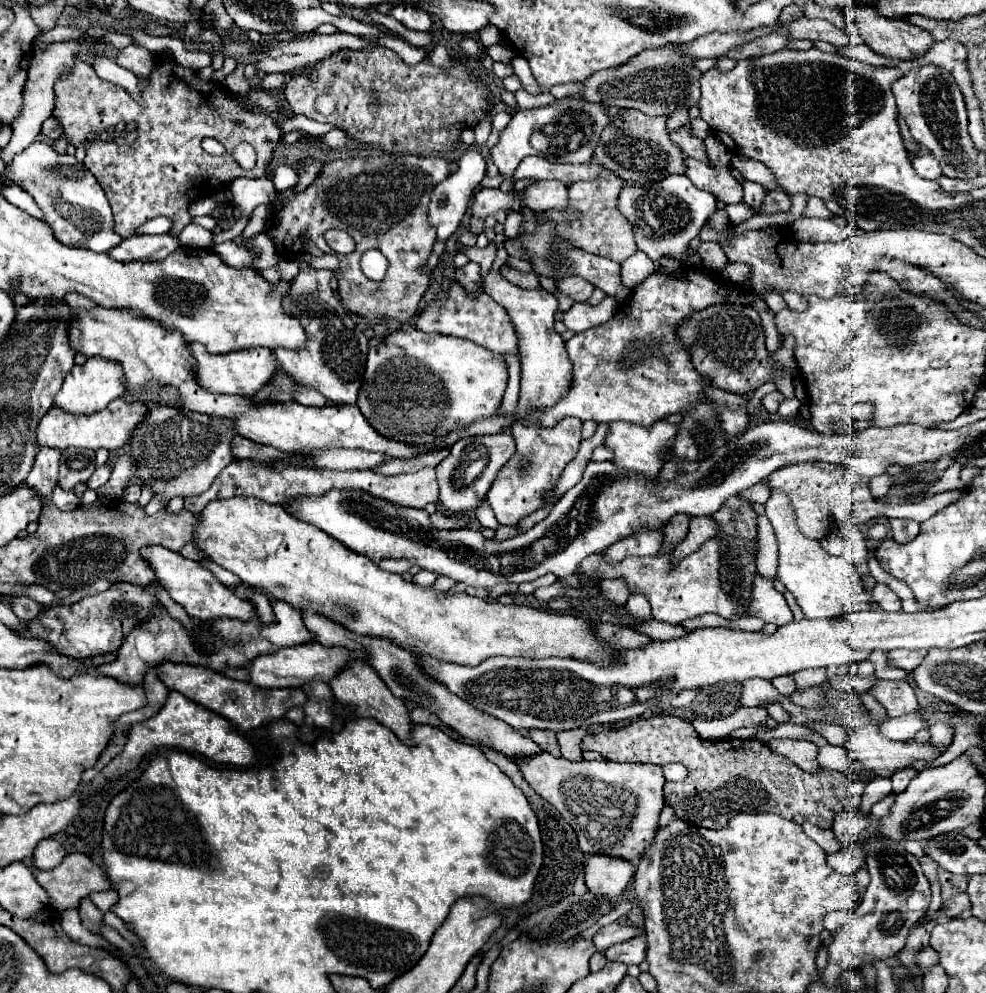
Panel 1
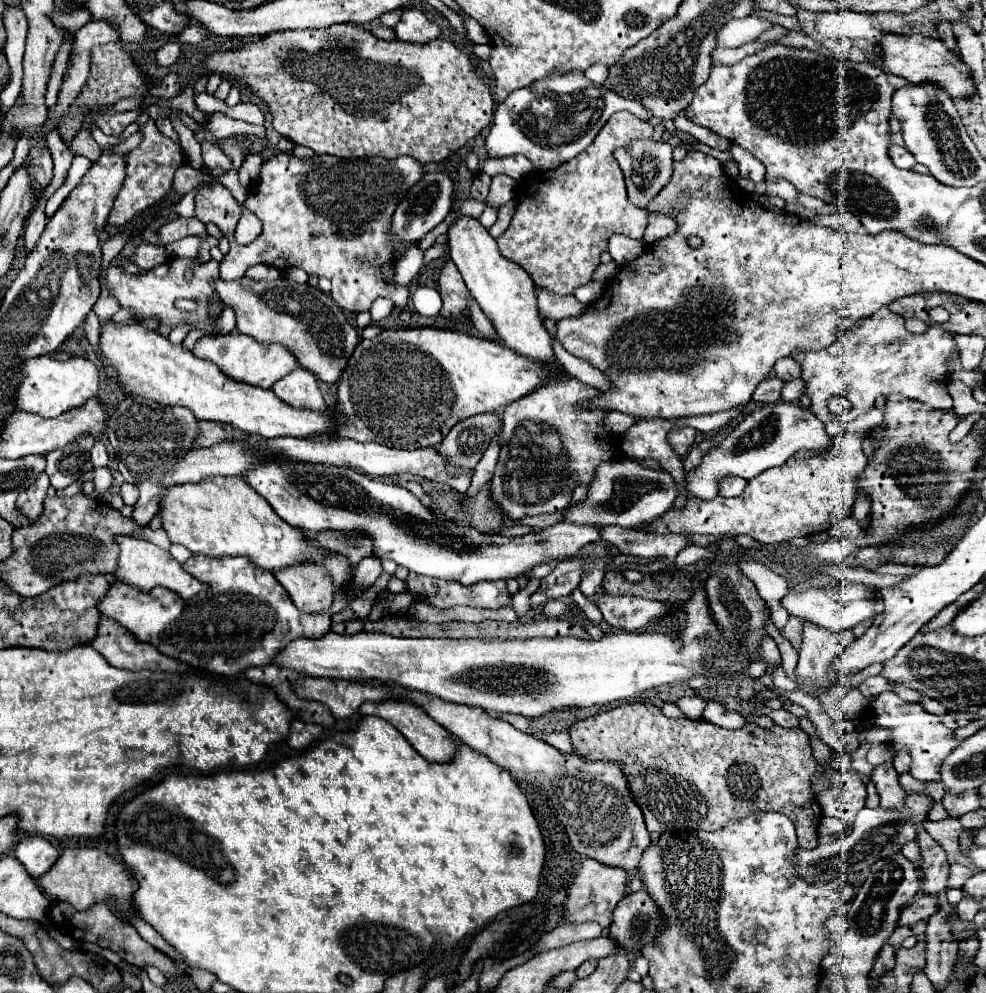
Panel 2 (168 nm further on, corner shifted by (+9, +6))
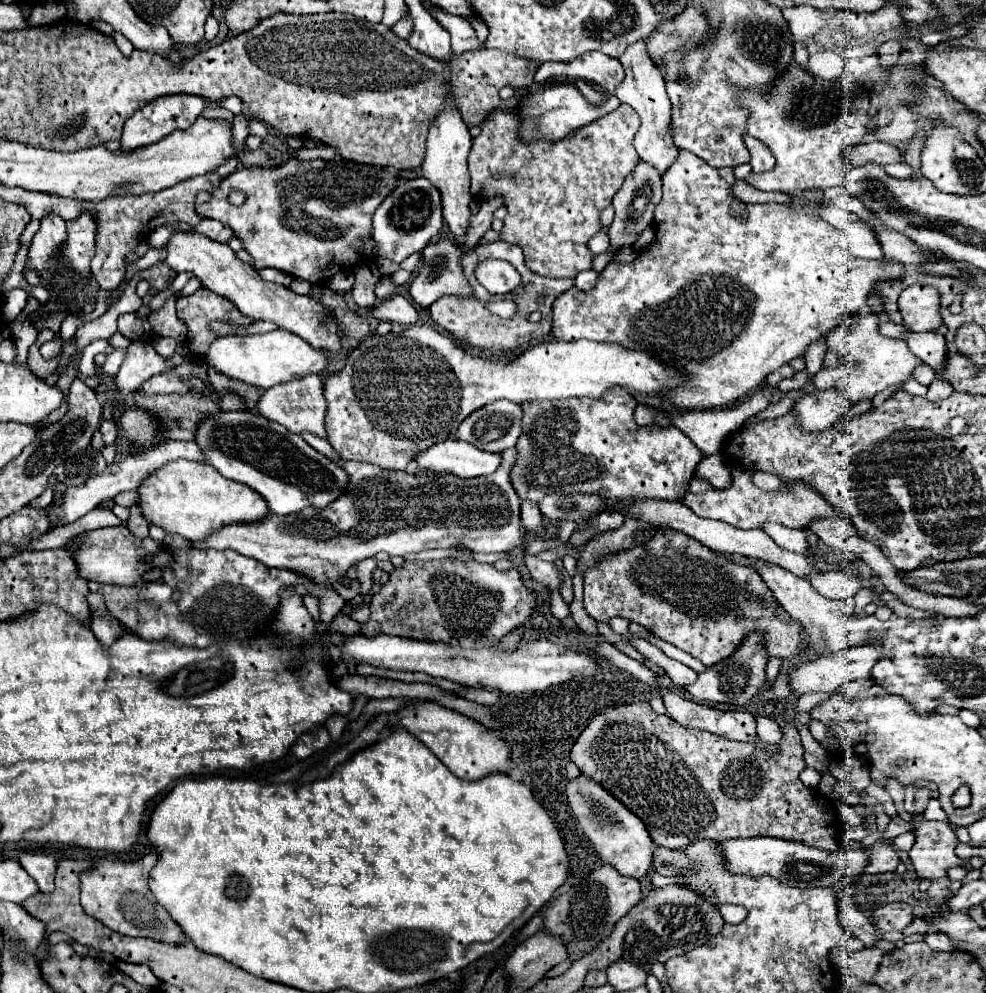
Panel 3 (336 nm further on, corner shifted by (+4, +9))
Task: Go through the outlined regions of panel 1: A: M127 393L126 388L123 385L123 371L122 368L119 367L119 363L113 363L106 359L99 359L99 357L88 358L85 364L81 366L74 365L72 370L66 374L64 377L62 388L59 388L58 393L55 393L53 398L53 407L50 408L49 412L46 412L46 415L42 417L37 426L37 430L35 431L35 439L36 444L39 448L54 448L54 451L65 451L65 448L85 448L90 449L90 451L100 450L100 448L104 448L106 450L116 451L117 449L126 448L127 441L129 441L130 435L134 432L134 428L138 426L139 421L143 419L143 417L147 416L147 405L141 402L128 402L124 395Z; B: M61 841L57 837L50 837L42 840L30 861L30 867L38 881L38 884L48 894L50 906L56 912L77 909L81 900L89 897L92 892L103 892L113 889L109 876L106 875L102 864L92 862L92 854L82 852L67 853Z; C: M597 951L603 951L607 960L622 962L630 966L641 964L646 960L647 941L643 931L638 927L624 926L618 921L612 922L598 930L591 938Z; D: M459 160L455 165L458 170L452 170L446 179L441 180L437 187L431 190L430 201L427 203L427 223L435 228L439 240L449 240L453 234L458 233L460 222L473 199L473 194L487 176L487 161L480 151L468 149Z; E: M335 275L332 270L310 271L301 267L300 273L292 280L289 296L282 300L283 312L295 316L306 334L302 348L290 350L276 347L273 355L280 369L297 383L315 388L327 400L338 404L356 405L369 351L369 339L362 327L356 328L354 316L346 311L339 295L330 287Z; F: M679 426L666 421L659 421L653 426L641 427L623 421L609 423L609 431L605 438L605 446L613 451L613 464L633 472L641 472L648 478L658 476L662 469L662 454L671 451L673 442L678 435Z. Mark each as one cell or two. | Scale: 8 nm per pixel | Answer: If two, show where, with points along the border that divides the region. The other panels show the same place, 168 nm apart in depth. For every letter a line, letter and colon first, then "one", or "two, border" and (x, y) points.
A: two, border (123, 396), (115, 397), (101, 409), (87, 414), (69, 413), (60, 407), (53, 406)
B: two, border (66, 852), (59, 864), (49, 870), (39, 869), (30, 864)
C: two, border (642, 933), (629, 939), (612, 943), (602, 950)
D: one
E: one
F: one

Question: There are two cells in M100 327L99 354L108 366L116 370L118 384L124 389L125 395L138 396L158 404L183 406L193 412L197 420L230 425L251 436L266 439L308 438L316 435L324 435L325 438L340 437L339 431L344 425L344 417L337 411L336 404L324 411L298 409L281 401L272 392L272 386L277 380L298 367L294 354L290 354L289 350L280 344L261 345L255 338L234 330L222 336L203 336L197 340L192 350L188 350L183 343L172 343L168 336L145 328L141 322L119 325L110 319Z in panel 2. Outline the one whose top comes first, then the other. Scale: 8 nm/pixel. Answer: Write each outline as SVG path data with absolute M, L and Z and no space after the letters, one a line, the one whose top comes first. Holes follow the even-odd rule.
M112 319L100 326L99 354L105 363L112 366L117 372L118 384L128 396L138 396L152 400L158 404L169 406L183 406L193 412L200 421L219 422L237 427L251 436L263 438L294 437L308 438L316 435L340 437L340 428L344 425L344 417L337 411L336 404L327 407L324 411L298 409L283 402L272 392L272 389L258 388L244 382L237 382L222 374L216 364L193 355L183 343L172 343L168 336L158 334L157 330L150 330L141 325L141 322L119 325Z
M236 330L222 336L201 337L192 348L192 352L197 358L216 364L222 374L228 378L263 389L272 389L277 380L287 376L290 371L298 367L294 354L290 354L284 346L280 344L261 345L255 338Z

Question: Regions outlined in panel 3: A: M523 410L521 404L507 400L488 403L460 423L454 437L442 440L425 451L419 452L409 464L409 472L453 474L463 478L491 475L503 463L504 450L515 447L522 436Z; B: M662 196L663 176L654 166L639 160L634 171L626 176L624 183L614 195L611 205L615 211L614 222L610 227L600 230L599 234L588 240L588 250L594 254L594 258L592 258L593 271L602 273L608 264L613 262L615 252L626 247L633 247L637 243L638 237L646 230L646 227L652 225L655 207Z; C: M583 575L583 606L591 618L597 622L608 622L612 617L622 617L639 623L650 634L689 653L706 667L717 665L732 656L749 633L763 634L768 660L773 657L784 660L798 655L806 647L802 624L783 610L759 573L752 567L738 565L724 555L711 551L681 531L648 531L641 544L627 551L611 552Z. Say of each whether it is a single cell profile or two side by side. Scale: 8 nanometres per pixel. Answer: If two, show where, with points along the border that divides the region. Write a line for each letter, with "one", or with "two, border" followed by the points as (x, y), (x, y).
A: two, border (455, 435), (458, 439), (474, 443), (483, 450), (500, 453)
B: two, border (605, 230), (608, 246), (602, 252), (594, 254)
C: one

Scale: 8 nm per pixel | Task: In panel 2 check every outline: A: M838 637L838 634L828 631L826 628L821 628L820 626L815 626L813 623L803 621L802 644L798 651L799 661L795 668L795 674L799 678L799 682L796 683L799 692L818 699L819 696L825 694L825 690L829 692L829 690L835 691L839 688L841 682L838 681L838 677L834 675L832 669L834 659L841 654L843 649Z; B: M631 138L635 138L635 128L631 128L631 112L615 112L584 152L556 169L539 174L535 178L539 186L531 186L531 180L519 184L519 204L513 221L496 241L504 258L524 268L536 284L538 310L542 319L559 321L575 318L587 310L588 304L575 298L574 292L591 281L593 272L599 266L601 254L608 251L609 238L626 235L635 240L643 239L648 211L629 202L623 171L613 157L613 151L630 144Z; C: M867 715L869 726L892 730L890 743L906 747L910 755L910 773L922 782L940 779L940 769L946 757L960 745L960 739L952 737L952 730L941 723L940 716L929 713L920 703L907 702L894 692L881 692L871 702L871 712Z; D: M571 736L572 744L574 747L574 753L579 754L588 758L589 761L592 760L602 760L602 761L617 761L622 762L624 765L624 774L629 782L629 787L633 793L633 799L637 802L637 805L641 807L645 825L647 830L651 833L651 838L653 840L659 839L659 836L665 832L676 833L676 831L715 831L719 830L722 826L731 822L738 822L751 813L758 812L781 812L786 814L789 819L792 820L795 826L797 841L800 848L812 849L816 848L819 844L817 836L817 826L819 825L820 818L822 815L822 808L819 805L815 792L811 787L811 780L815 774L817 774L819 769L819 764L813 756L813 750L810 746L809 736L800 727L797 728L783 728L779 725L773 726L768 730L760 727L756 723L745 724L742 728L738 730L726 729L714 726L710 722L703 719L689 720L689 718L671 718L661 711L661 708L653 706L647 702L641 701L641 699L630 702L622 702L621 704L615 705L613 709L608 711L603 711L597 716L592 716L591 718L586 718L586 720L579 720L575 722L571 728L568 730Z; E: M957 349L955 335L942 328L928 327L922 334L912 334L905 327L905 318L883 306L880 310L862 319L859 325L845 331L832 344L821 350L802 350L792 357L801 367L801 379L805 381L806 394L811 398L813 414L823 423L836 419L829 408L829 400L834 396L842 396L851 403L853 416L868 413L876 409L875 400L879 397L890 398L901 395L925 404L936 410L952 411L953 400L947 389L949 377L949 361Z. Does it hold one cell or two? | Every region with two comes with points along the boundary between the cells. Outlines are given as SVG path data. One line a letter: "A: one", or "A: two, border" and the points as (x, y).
A: one
B: two, border (536, 286), (538, 285), (558, 295), (573, 295)
C: one
D: one
E: one

